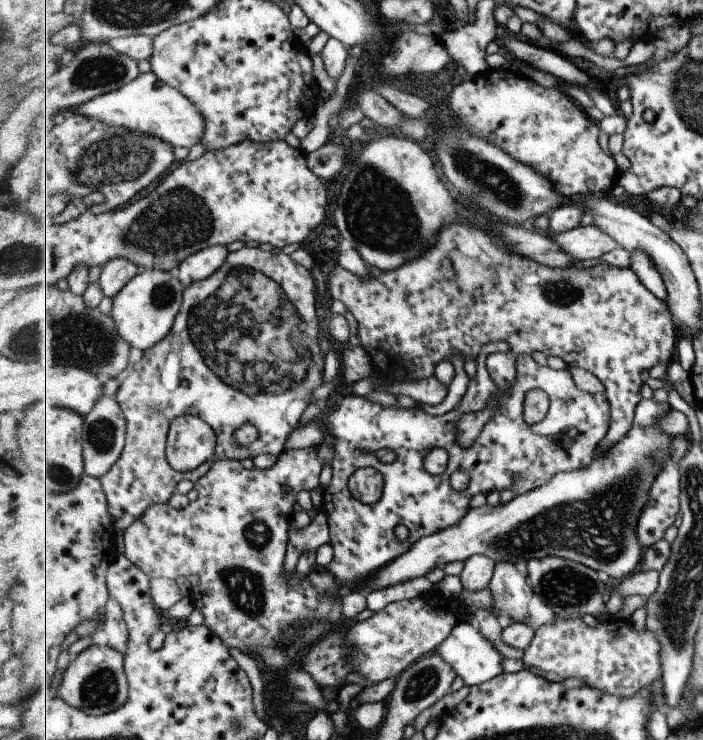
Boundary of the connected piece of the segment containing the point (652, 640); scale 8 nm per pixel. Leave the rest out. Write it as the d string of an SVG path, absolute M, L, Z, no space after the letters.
M558 617L555 622L542 625L536 630L535 639L524 651L522 662L527 667L532 666L560 675L563 680L580 678L584 686L597 688L601 692L607 692L618 698L629 698L645 692L645 688L652 682L661 682L666 671L663 669L663 644L657 634L646 627L644 631L637 631L628 621L618 619L606 623L599 622L596 627L591 628L580 618L572 617L568 620L561 620Z

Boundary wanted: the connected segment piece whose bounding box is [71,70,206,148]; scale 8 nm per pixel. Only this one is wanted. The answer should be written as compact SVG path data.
M152 70L148 73L141 73L123 88L102 94L74 107L71 112L81 113L83 116L103 121L111 126L161 137L169 144L187 148L199 144L206 132L206 118L201 109L178 88L161 82Z

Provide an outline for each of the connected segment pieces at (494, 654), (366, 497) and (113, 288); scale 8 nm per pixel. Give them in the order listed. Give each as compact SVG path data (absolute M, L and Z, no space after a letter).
M461 622L452 632L447 640L437 650L435 656L441 656L445 662L453 666L457 675L462 678L464 685L472 687L487 683L489 680L495 679L497 676L503 675L503 654L495 648L495 644L485 638L478 630L477 625L468 622Z
M372 468L357 469L350 479L349 490L364 504L376 504L384 494L384 477Z
M128 258L113 259L103 268L99 277L99 284L105 296L115 298L141 272L136 262Z

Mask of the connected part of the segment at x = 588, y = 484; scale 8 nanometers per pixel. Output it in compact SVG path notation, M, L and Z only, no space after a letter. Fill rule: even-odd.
M643 399L640 404L637 404L635 408L635 419L634 424L631 426L631 432L619 442L615 444L611 450L607 452L601 452L601 454L596 453L593 462L587 466L587 468L581 468L580 470L573 470L572 472L561 472L554 477L550 482L547 482L542 488L537 488L536 490L531 490L530 492L525 492L525 494L518 494L514 500L511 502L501 502L499 506L491 506L491 504L485 504L483 508L472 508L469 507L469 510L463 518L451 526L451 528L445 528L445 530L439 530L436 534L432 536L424 537L422 540L419 540L413 548L406 555L401 556L401 558L395 560L394 563L391 563L389 567L383 568L382 571L379 571L377 576L372 576L372 579L369 580L363 587L358 587L354 590L359 590L364 594L373 592L373 590L379 590L382 588L389 588L389 586L395 586L395 584L403 584L403 582L409 582L409 580L415 580L415 578L427 577L427 572L435 571L435 568L445 569L449 564L455 563L456 561L461 561L465 563L467 560L471 559L471 556L475 554L483 554L488 558L491 558L495 563L497 562L528 562L533 558L545 558L545 556L557 556L565 558L567 560L575 561L577 563L585 564L590 568L593 568L595 571L601 571L606 573L612 579L625 580L627 577L634 576L639 565L642 563L642 560L645 556L645 549L639 542L638 536L638 526L639 518L641 518L643 512L647 508L647 504L651 500L651 488L654 487L655 480L659 478L659 474L663 472L663 468L666 467L667 460L671 458L671 450L674 447L675 438L667 432L663 432L661 428L661 420L663 416L671 410L671 406L667 402L653 402L652 399L645 400Z

